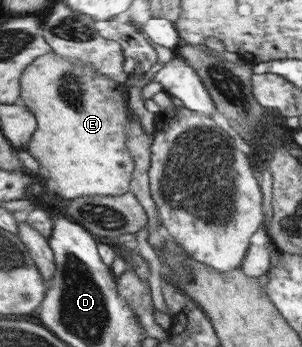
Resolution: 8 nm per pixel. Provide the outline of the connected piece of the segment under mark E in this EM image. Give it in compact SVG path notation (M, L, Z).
M49 52L49 56L41 56L33 68L27 67L20 76L19 103L29 109L36 120L36 129L31 134L28 148L25 150L49 174L53 180L55 191L61 198L71 198L83 195L93 196L119 196L128 192L129 180L133 163L127 152L123 152L123 142L129 129L129 120L125 116L125 102L121 100L123 83L109 80L89 68L83 62L69 62L59 58L57 54Z

